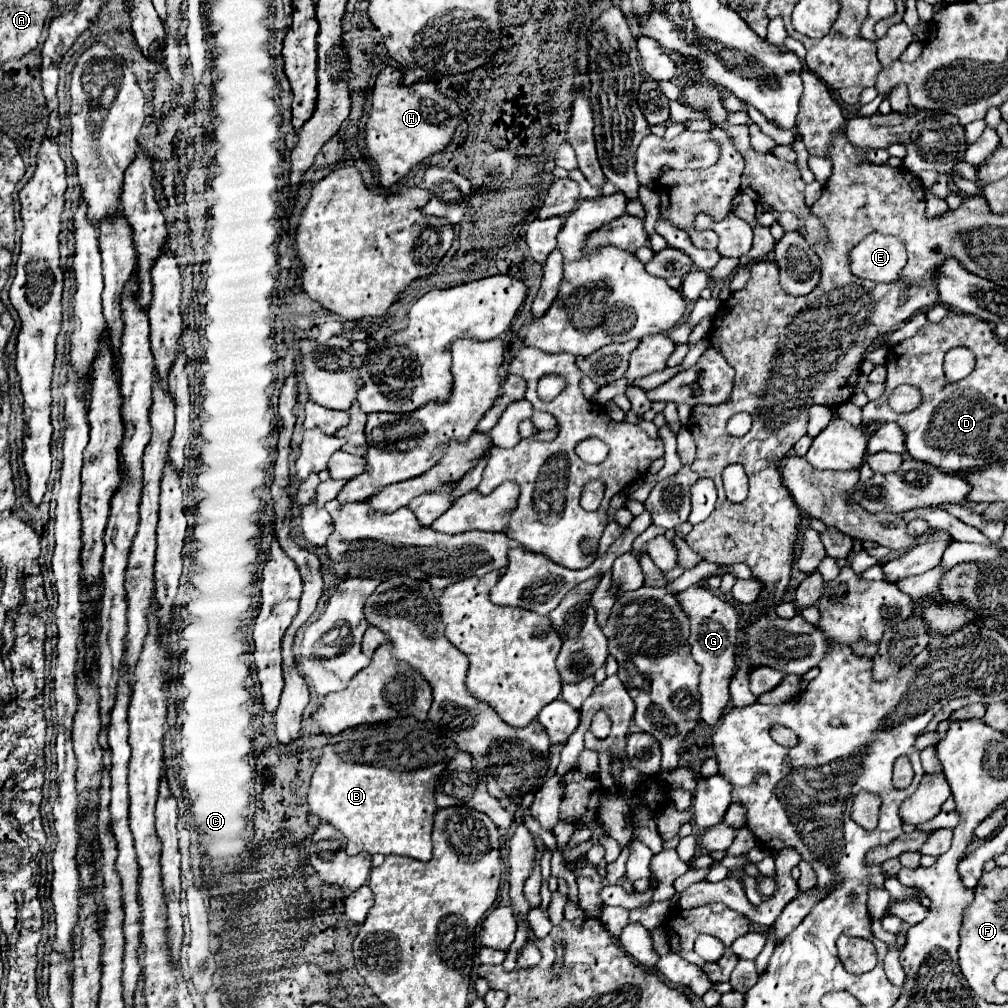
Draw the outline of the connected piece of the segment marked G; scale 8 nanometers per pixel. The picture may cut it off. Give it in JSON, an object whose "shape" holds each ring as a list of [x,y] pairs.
{"shape":[[[688,588],[678,594],[678,600],[690,616],[690,644],[692,656],[702,666],[700,676],[700,696],[702,696],[702,720],[710,726],[718,724],[724,716],[724,710],[730,706],[730,692],[728,684],[730,678],[736,674],[736,648],[738,648],[738,614],[732,602],[726,602],[714,596],[706,588]]]}

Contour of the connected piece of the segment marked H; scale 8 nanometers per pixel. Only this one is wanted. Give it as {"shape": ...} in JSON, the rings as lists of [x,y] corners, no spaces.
{"shape":[[[386,66],[386,72],[378,74],[372,92],[372,114],[366,124],[366,148],[370,160],[378,164],[380,184],[392,186],[402,180],[416,164],[442,152],[454,138],[460,126],[458,104],[444,96],[432,82],[416,82],[404,86],[394,80],[394,68]]]}

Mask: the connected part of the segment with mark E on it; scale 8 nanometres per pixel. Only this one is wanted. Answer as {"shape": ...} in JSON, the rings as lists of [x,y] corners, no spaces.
{"shape":[[[874,232],[856,244],[848,260],[852,274],[858,278],[893,282],[900,279],[906,264],[906,248],[900,238]]]}

